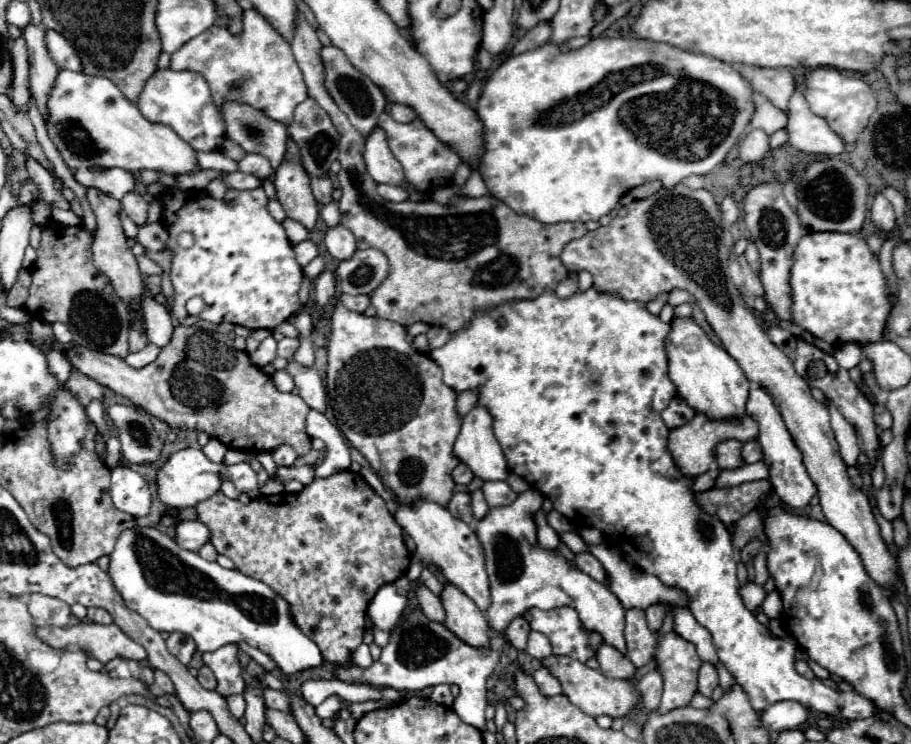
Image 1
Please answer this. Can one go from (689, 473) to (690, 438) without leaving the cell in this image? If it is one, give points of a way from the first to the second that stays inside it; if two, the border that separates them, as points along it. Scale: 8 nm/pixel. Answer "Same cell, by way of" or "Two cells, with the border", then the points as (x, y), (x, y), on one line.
Same cell, by way of (686, 454)

